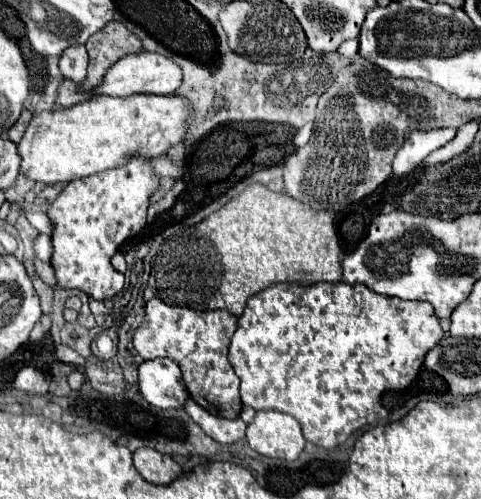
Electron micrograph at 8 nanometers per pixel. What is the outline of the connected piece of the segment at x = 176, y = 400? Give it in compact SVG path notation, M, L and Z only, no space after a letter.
M168 358L142 362L138 366L138 388L146 402L162 410L182 408L188 396L180 368Z

